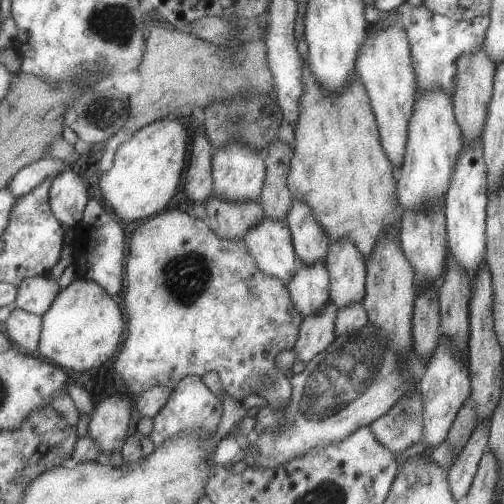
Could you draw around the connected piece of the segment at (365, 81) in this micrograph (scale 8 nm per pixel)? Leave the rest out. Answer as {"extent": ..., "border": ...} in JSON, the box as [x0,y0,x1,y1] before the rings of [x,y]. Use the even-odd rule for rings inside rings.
{"extent":[354,12,416,170],"border":[[[379,12],[379,19],[374,23],[369,23],[365,28],[367,36],[363,38],[357,58],[355,58],[354,72],[359,76],[359,81],[363,84],[373,116],[375,117],[379,140],[387,160],[395,170],[398,170],[403,162],[403,152],[405,152],[405,140],[407,140],[407,122],[413,112],[413,102],[415,102],[416,78],[411,62],[411,54],[408,45],[408,38],[405,30],[397,26],[397,18],[391,18],[391,24],[385,26],[385,18],[388,12]],[[373,28],[383,28],[369,36]]]}

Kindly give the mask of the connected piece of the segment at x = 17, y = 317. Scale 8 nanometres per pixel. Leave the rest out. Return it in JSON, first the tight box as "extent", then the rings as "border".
{"extent":[4,307,40,354],"border":[[[15,307],[4,322],[4,332],[11,344],[23,353],[33,354],[38,348],[40,316]]]}

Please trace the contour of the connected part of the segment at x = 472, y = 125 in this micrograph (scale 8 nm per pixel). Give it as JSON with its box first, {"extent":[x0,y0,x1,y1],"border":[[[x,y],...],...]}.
{"extent":[451,46,495,146],"border":[[[479,46],[479,50],[473,54],[471,52],[461,54],[455,59],[455,76],[453,76],[455,84],[453,84],[453,94],[451,94],[452,109],[465,146],[475,142],[481,136],[481,130],[487,118],[487,104],[491,100],[493,72],[495,72],[495,65],[483,46]]]}

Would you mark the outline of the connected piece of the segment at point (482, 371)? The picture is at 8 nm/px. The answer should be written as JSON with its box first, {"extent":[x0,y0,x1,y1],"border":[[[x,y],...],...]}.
{"extent":[467,262,503,422],"border":[[[487,262],[479,270],[477,278],[470,283],[471,295],[469,298],[469,340],[467,340],[469,372],[471,374],[470,386],[471,396],[469,401],[475,408],[477,422],[481,420],[490,420],[493,410],[499,402],[501,390],[503,390],[503,353],[500,344],[497,342],[495,332],[493,332],[492,306],[493,306],[493,288],[491,288],[491,274]]]}

